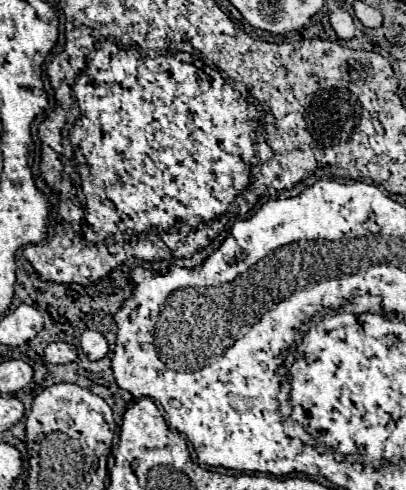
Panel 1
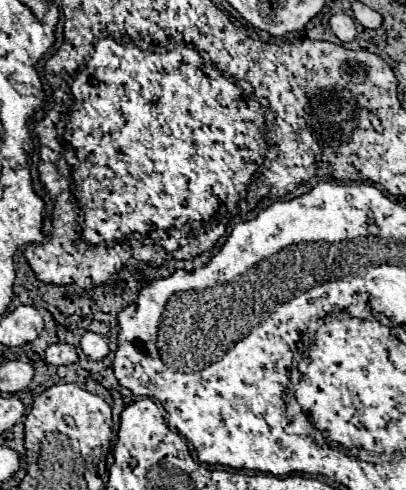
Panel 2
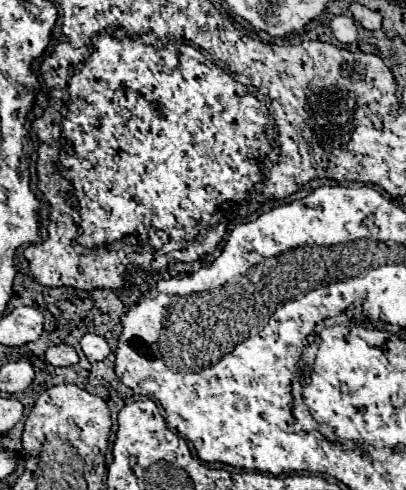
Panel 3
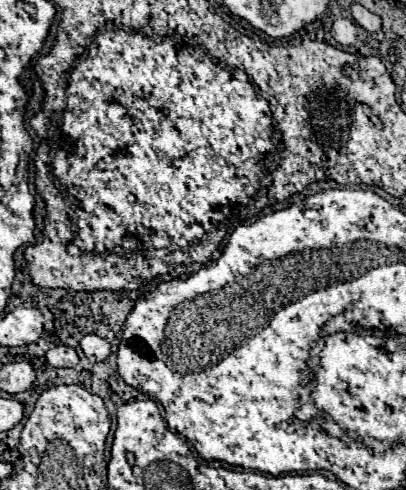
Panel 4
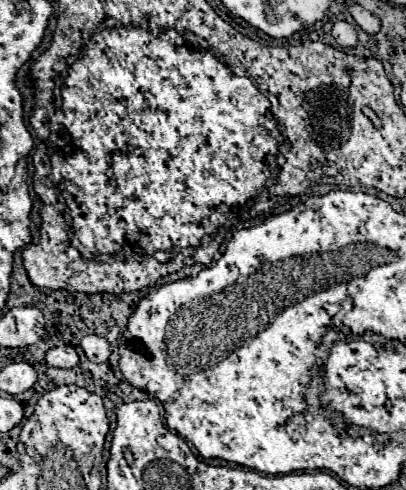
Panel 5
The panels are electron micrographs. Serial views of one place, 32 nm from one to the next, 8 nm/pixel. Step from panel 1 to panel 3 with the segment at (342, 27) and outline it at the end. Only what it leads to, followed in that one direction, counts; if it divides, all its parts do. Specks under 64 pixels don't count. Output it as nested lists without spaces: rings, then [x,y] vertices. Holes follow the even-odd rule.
[[[340,14],[340,16],[334,16],[332,18],[332,22],[330,22],[330,28],[332,28],[332,32],[334,32],[334,36],[342,42],[342,44],[352,44],[352,42],[356,42],[356,24],[354,24],[354,20],[350,18],[350,16],[344,16],[344,14]]]

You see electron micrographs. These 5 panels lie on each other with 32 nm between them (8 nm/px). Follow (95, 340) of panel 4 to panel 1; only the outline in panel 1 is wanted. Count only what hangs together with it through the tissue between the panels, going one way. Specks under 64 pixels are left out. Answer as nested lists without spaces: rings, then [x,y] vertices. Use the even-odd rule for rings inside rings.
[[[84,330],[80,338],[80,346],[86,352],[88,360],[100,360],[108,354],[108,342],[100,332],[94,330]]]

